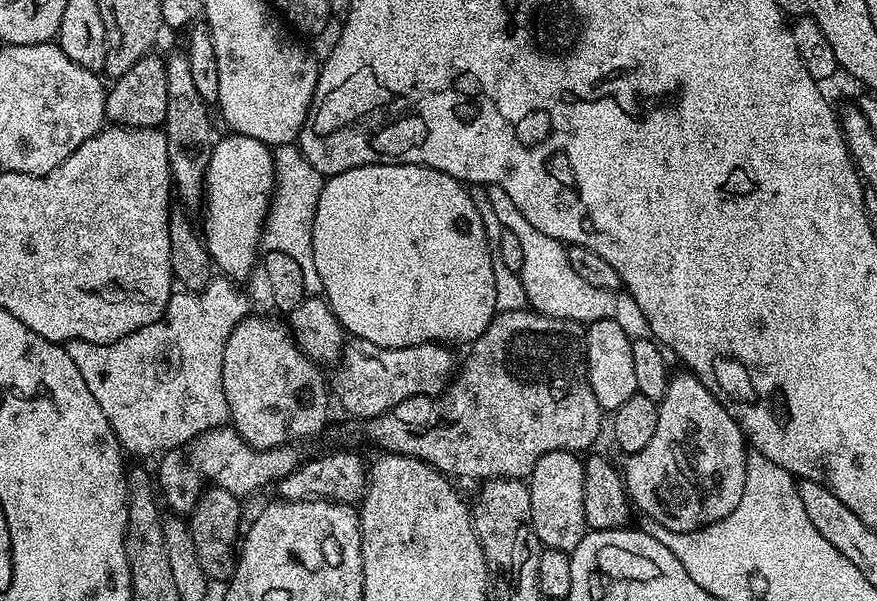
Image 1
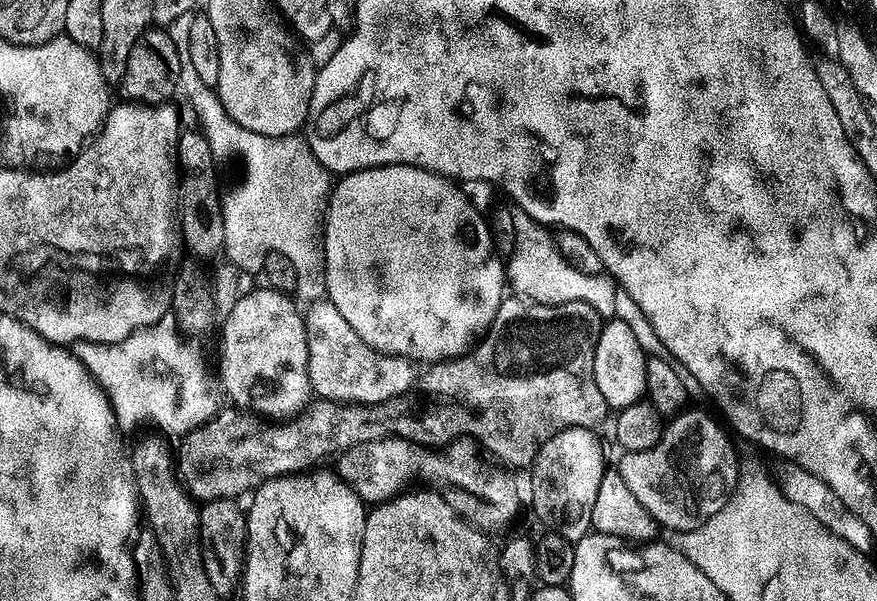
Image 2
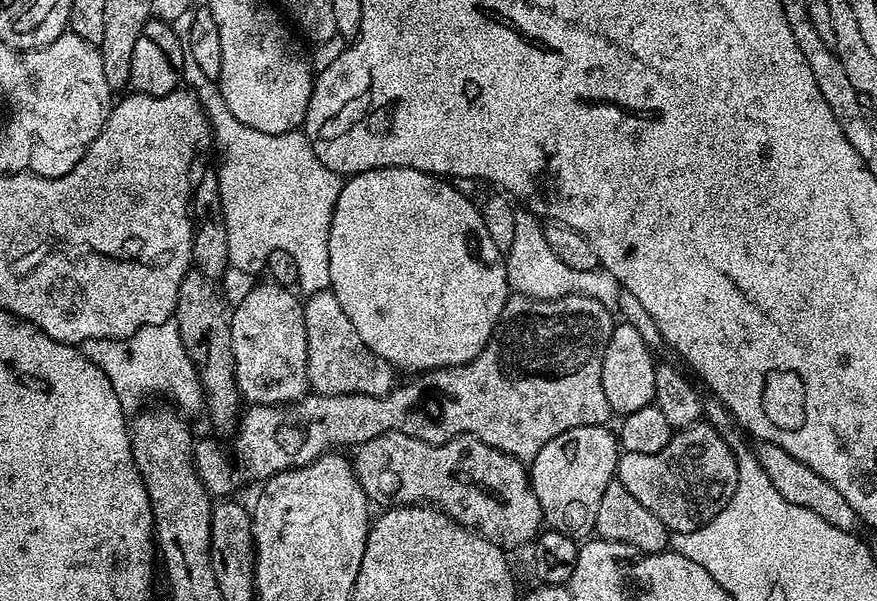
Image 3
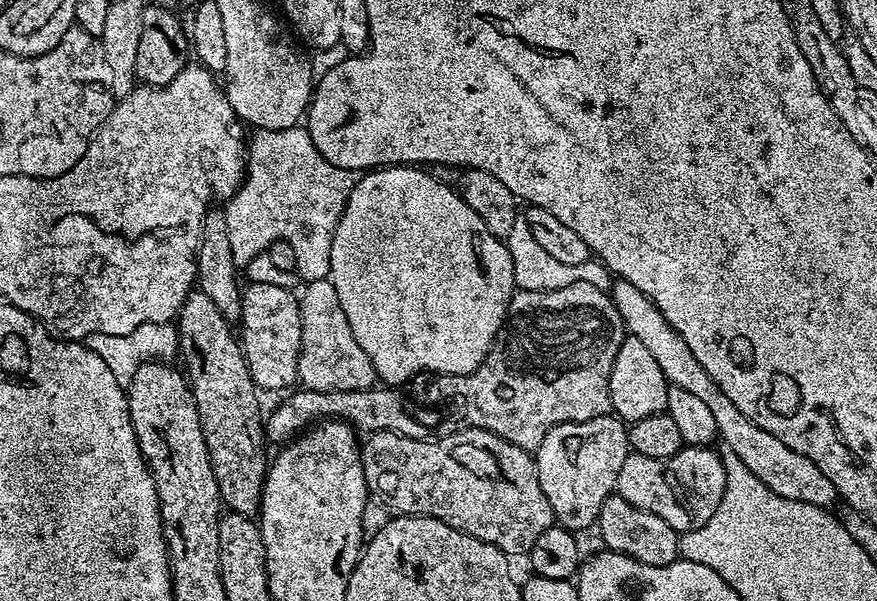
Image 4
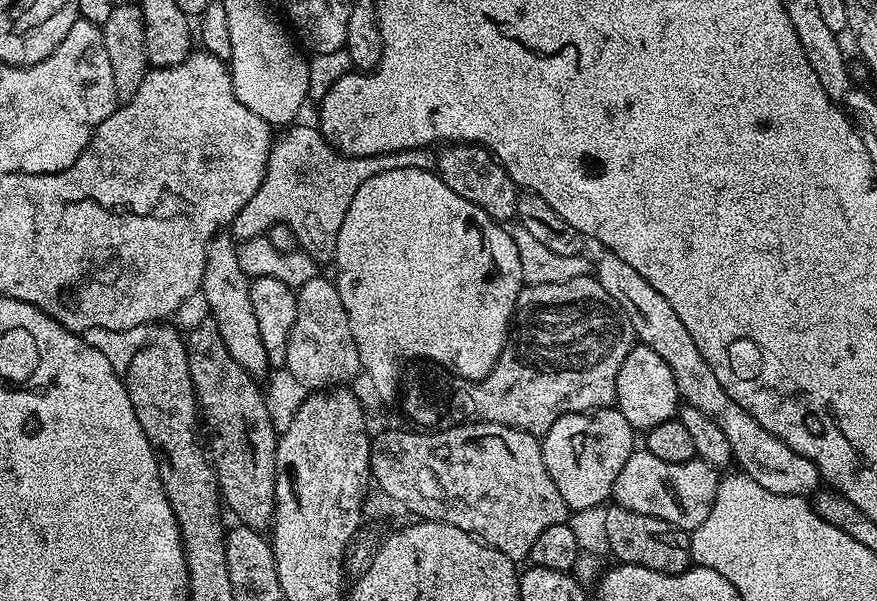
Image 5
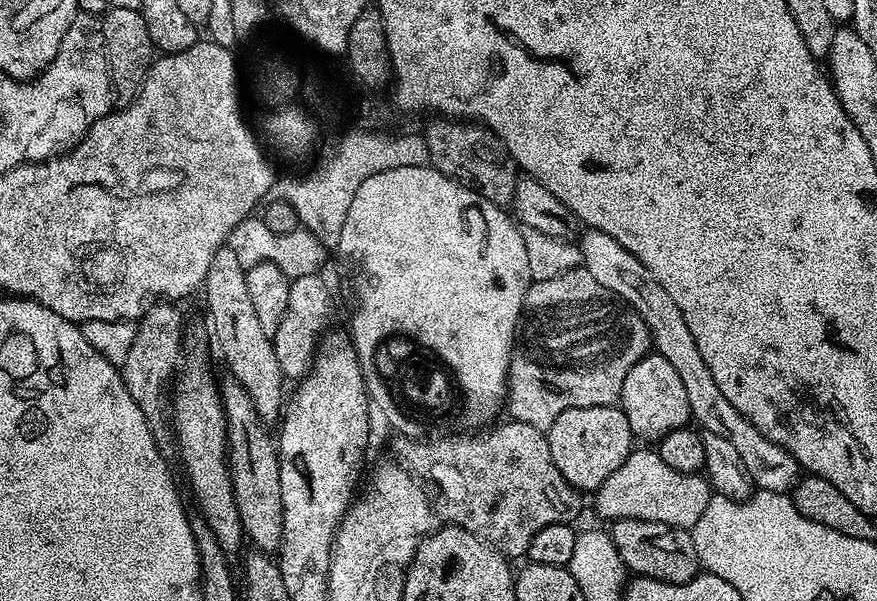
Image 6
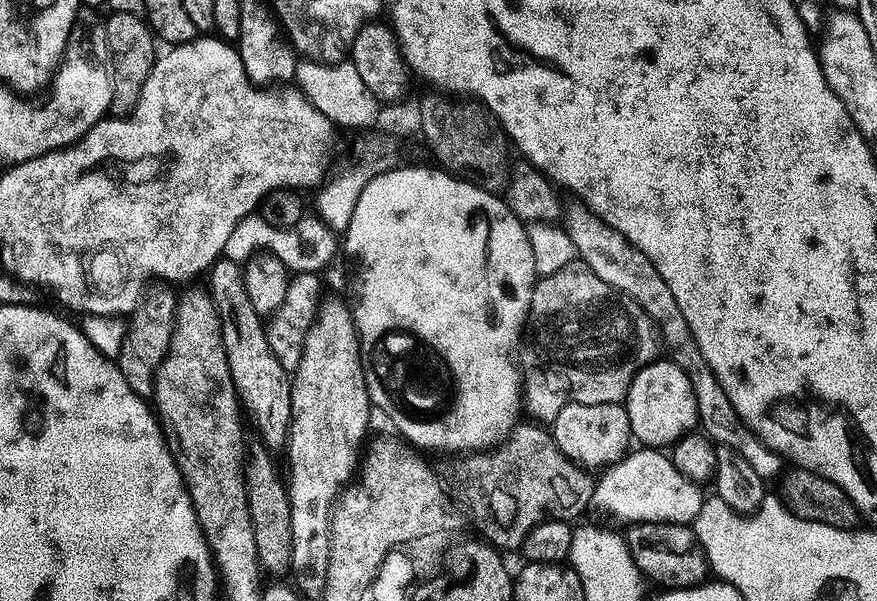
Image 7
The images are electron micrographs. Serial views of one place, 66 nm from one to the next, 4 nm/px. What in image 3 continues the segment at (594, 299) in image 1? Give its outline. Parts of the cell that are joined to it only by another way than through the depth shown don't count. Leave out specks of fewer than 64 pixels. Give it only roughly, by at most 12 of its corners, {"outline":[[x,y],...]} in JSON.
{"outline":[[516,210],[509,289],[535,300],[583,295],[616,309],[604,268],[571,270],[539,217]]}

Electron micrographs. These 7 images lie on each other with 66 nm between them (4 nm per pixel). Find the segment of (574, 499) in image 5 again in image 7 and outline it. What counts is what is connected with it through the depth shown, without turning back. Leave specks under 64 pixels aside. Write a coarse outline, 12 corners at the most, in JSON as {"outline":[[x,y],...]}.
{"outline":[[566,402],[550,421],[554,442],[596,470],[633,439],[623,403]]}

